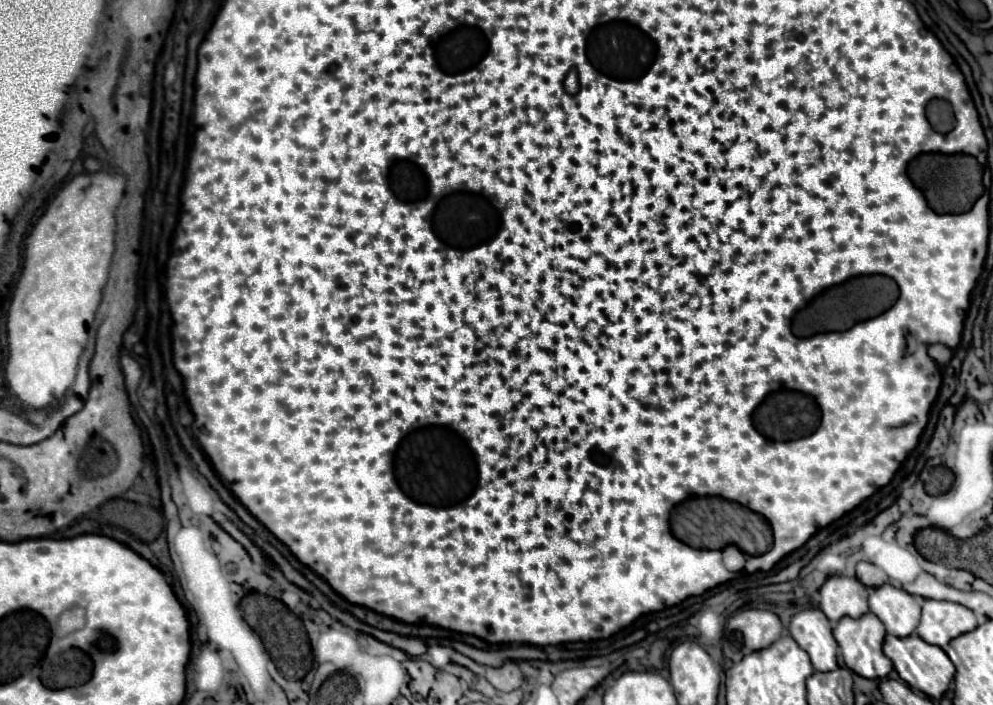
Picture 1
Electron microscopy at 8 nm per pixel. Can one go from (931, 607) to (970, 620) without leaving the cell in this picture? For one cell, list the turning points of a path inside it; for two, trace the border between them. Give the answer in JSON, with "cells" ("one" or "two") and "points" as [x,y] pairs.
{"cells":"one","points":[[962,613]]}

